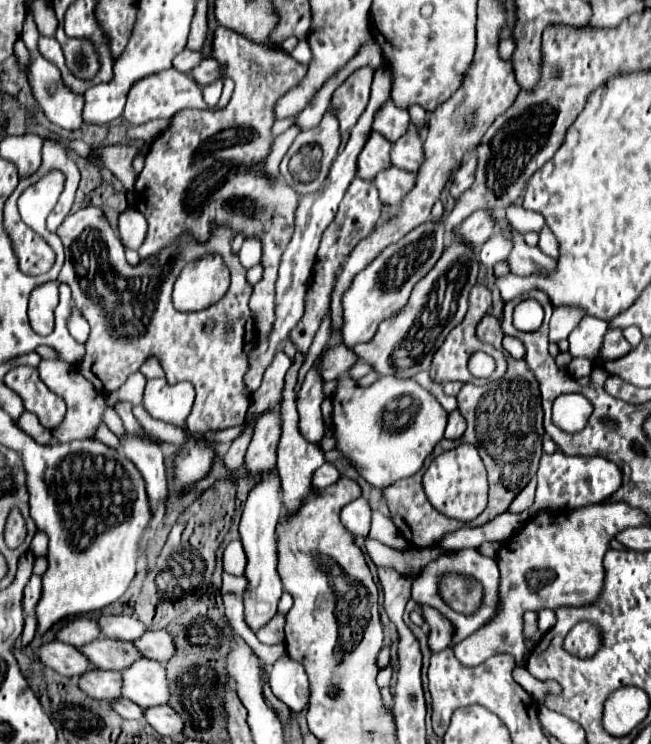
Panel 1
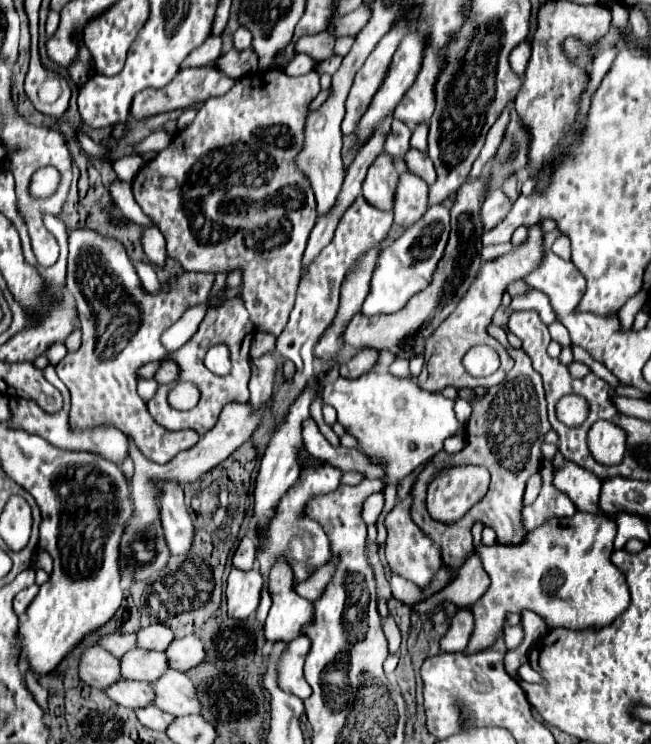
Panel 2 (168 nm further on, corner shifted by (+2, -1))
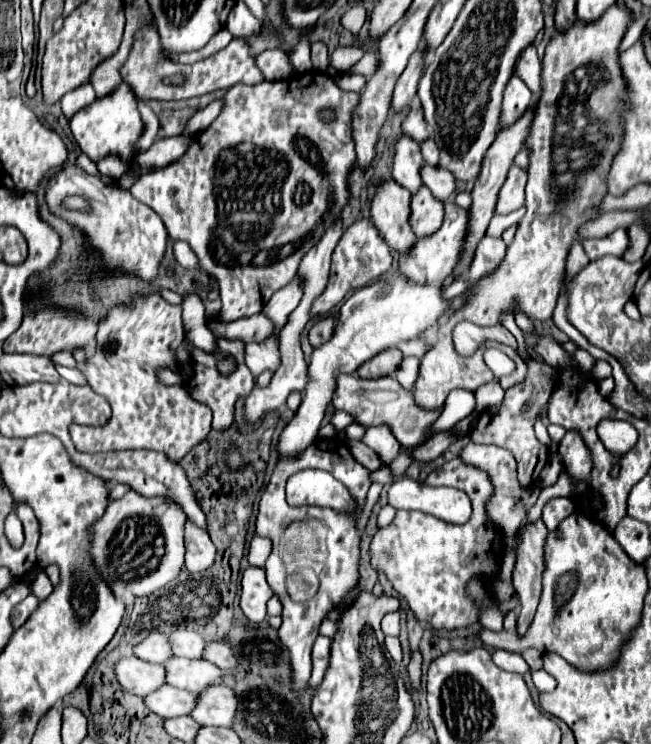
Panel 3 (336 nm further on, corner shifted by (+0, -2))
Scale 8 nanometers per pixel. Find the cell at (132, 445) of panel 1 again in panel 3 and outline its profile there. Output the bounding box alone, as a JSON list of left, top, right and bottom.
[186,520,216,574]

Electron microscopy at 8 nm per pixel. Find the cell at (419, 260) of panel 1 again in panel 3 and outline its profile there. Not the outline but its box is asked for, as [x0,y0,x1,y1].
[398,202,468,282]

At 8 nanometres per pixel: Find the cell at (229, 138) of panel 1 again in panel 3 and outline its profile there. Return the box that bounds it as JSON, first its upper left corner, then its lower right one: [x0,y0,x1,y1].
[130,72,360,320]

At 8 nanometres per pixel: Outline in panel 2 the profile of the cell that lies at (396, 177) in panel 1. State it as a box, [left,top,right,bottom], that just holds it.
[394,171,428,227]

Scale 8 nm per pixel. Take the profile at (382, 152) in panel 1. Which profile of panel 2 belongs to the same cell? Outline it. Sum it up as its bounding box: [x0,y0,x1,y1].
[362,153,398,211]

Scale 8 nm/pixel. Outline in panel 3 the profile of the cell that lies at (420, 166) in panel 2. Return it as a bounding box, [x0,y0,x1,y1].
[422,166,456,202]

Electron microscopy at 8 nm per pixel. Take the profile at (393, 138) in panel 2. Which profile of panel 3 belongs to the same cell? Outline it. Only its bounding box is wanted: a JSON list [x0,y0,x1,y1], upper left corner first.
[394,136,424,194]

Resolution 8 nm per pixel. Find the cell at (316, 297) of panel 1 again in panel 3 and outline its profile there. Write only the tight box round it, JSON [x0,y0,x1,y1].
[312,220,392,314]

